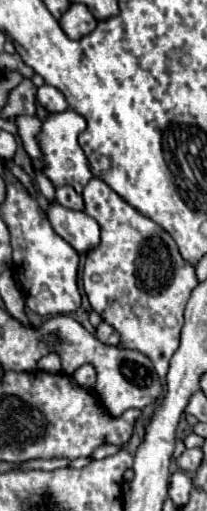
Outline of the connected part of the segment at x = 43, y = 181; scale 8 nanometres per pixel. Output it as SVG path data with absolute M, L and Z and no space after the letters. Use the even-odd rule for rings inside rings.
M36 171L36 181L38 181L40 193L46 197L46 201L54 203L56 201L56 189L54 189L54 185L50 185L50 181L40 171Z

